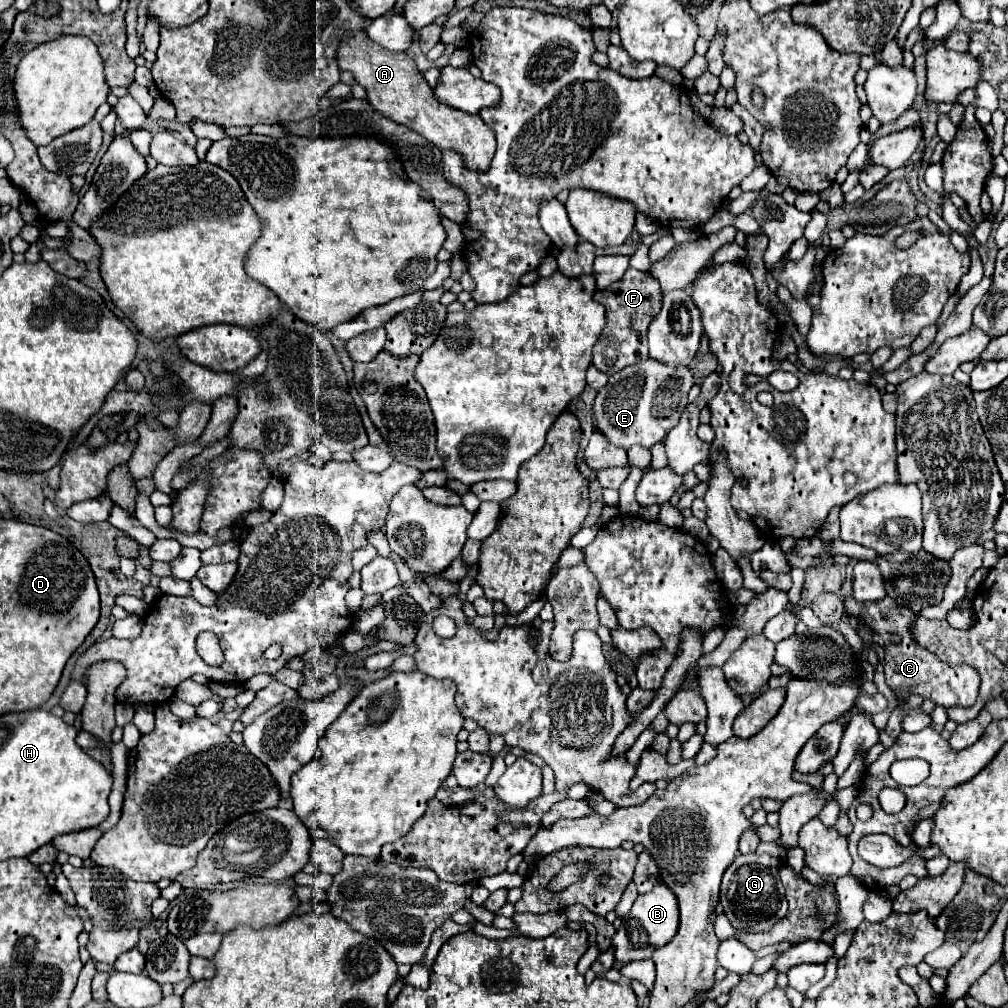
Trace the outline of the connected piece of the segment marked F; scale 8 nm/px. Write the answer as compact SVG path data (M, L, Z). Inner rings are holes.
M629 268L617 284L611 284L605 290L597 290L593 300L605 306L607 318L607 324L601 330L599 340L593 348L593 366L605 374L611 374L619 372L629 364L635 364L637 360L649 358L645 348L647 326L653 316L661 310L661 288L657 288L657 282L647 272Z

